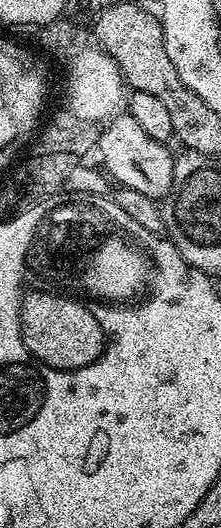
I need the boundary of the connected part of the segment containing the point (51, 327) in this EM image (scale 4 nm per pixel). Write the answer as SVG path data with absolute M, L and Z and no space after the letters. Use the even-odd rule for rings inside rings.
M38 290L40 292L27 291L20 306L20 330L24 346L30 351L30 355L40 364L46 364L49 368L59 368L61 372L70 372L74 368L83 368L92 362L96 362L102 353L106 351L108 332L102 329L100 321L94 317L90 308L85 308L78 299L70 294L59 294L53 290Z

